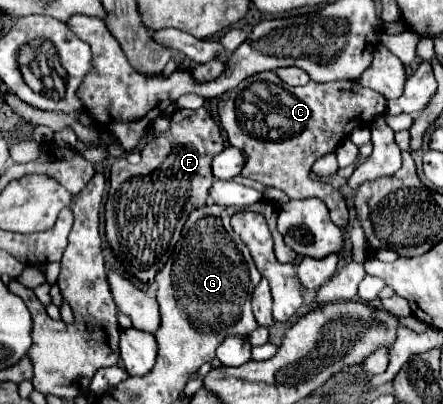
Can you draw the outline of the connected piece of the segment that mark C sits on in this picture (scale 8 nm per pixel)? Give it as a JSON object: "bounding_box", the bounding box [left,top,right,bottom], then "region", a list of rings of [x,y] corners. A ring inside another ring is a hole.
{"bounding_box":[218,72,386,262],"region":[[[258,72],[226,92],[220,98],[218,112],[228,144],[246,154],[240,174],[266,186],[280,188],[296,200],[310,196],[320,198],[328,206],[332,222],[346,230],[354,242],[352,260],[364,262],[368,258],[368,246],[362,228],[352,228],[348,224],[348,208],[342,194],[334,186],[314,180],[310,168],[324,154],[336,152],[354,126],[370,126],[382,116],[386,112],[386,102],[382,94],[354,80],[336,80],[328,84],[310,80],[306,86],[288,86],[276,72]]]}

